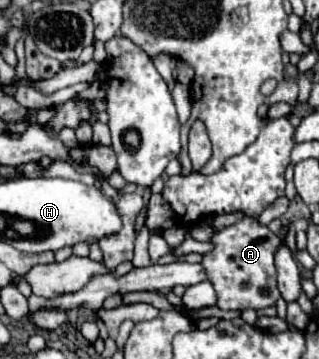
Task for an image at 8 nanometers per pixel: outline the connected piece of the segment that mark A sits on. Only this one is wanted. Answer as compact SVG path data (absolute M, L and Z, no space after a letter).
M243 217L239 223L213 233L209 243L213 243L213 249L203 255L201 265L205 267L207 279L217 291L219 309L257 311L265 307L275 307L277 299L281 297L277 289L275 267L275 253L281 245L281 239L267 225L261 225L255 217Z

